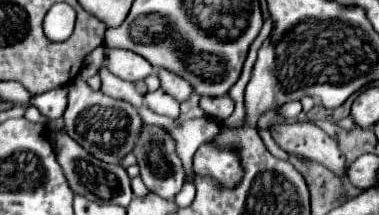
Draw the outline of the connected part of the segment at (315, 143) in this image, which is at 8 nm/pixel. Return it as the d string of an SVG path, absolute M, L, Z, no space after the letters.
M294 124L294 126L272 126L272 138L288 154L304 156L324 164L326 168L344 176L344 156L338 144L314 124Z

